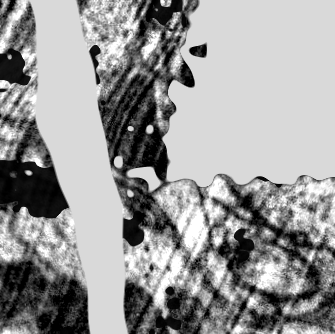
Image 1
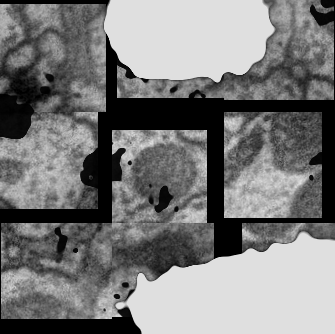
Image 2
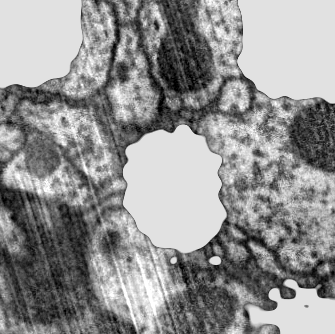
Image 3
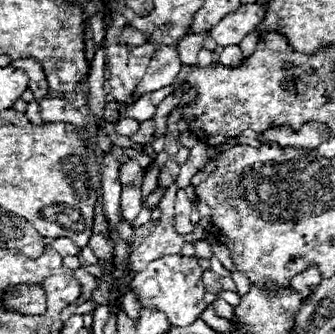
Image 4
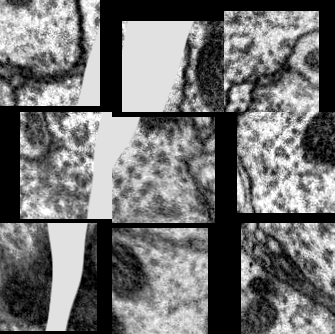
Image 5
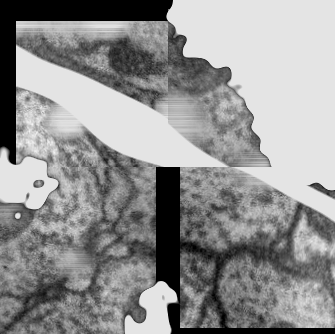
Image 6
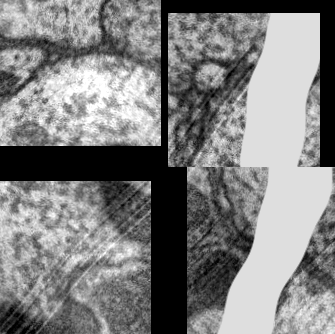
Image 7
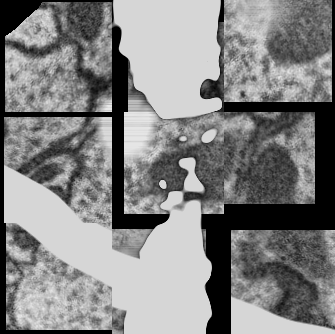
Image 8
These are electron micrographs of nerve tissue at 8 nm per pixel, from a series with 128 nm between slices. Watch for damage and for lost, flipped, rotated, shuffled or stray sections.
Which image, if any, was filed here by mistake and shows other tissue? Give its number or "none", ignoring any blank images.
4

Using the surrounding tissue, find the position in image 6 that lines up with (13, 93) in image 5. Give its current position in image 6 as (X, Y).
(301, 222)

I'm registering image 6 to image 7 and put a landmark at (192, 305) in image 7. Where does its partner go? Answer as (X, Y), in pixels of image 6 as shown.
(147, 32)

